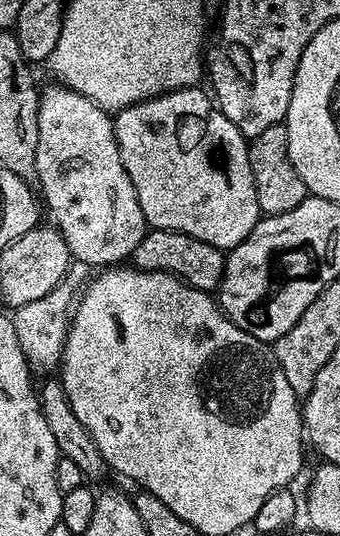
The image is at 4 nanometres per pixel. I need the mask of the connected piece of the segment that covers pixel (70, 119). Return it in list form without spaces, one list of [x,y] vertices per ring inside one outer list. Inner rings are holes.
[[[56,86],[46,91],[44,88],[37,105],[39,149],[36,182],[41,183],[40,198],[47,208],[47,215],[53,218],[50,219],[52,226],[57,228],[63,241],[67,241],[67,249],[76,262],[78,259],[89,267],[97,267],[93,269],[108,269],[124,264],[132,256],[135,245],[143,241],[147,224],[143,209],[139,209],[139,197],[135,197],[135,185],[131,185],[131,177],[127,169],[123,169],[123,157],[119,157],[119,145],[115,141],[110,112],[70,87]]]

